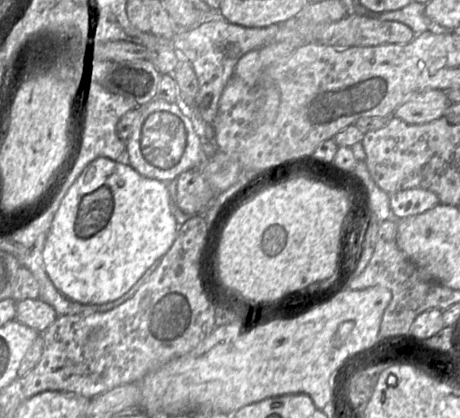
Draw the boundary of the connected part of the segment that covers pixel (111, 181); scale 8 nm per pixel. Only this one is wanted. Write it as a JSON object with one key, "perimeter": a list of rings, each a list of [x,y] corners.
{"perimeter":[[[105,157],[88,164],[60,203],[43,248],[45,271],[65,297],[80,305],[101,305],[127,293],[172,246],[178,224],[170,210],[168,185],[142,176],[130,165]]]}

